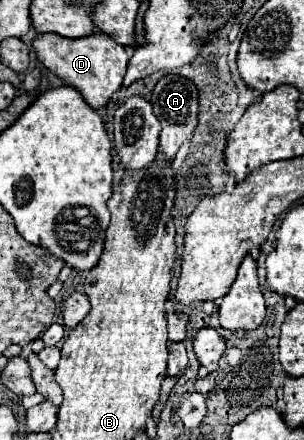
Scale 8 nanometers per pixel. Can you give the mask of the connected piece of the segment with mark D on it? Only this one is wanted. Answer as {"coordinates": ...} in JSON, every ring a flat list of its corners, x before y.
{"coordinates":[[95,31,93,35,81,37,81,39,67,39,55,33,43,33,33,39,33,49,37,53,37,59,51,73,61,77,65,85,77,89,93,109,107,105,111,95,121,87,127,61,129,61,125,47,117,45,115,41,111,41,107,35,99,31]]}

